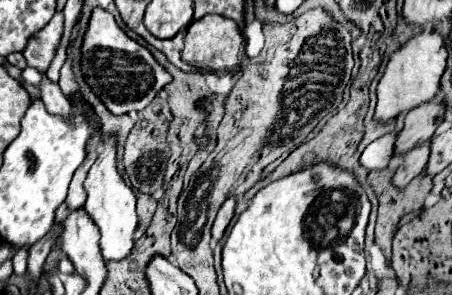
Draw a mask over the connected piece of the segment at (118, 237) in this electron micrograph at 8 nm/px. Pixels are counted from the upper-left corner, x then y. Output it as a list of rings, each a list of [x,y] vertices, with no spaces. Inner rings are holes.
[[[110,135],[102,143],[102,151],[98,159],[94,161],[86,181],[84,189],[88,193],[86,201],[86,213],[92,217],[96,227],[100,229],[100,247],[106,261],[120,261],[126,259],[134,249],[134,231],[138,229],[138,213],[136,213],[136,195],[134,191],[124,183],[116,169],[116,137]]]

